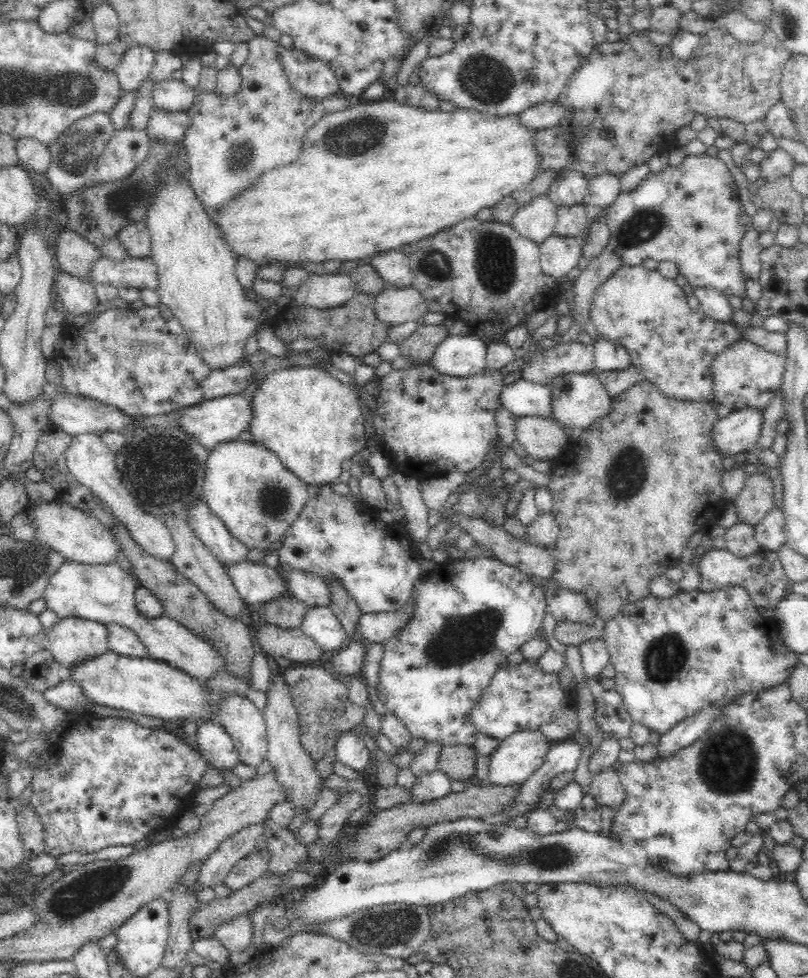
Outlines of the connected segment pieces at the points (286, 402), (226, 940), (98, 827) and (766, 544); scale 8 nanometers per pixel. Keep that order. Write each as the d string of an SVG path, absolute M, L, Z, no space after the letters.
M290 367L279 369L266 376L250 395L252 440L276 454L283 465L311 488L338 482L342 474L342 462L352 458L365 448L364 416L358 405L358 396L328 372L319 367Z
M251 913L235 916L230 922L220 924L216 928L214 938L228 949L229 954L244 950L250 946L252 933L254 932L252 921L250 921Z
M84 710L68 736L59 741L60 759L48 767L44 761L33 767L29 806L43 824L44 852L60 857L67 852L94 852L108 846L128 846L151 835L168 835L182 812L193 806L194 790L207 764L187 740L163 728L146 728L124 718L102 718Z
M773 506L764 518L755 524L755 537L760 548L778 551L785 544L785 516L783 510Z

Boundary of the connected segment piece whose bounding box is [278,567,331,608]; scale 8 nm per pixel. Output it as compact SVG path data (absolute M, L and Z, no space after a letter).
M281 570L278 572L287 580L287 591L312 607L330 607L331 593L326 582L303 570Z

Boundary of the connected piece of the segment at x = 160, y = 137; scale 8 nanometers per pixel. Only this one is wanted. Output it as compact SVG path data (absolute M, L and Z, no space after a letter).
M154 108L144 131L153 142L182 141L191 126L191 118L187 112L168 113Z

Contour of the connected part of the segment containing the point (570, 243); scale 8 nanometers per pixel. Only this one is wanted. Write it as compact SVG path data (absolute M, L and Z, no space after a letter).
M553 235L540 243L539 259L544 274L557 281L576 268L582 258L580 241L579 238Z

